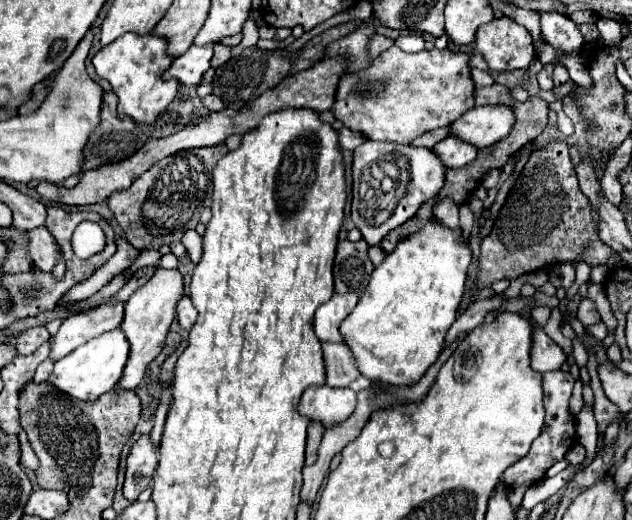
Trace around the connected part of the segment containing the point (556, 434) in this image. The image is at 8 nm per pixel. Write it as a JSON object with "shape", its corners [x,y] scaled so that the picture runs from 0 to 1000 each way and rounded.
{"shape":[[[877,712],[861,719],[858,731],[858,746],[861,746],[861,785],[864,785],[864,808],[858,819],[854,838],[842,850],[839,869],[820,885],[813,896],[807,896],[797,908],[797,927],[807,938],[820,938],[832,927],[851,927],[861,919],[864,904],[880,892],[883,885],[892,881],[892,873],[911,854],[911,812],[908,800],[902,796],[902,762],[905,762],[905,742],[908,742],[908,727],[902,715],[889,715],[889,712]]]}

